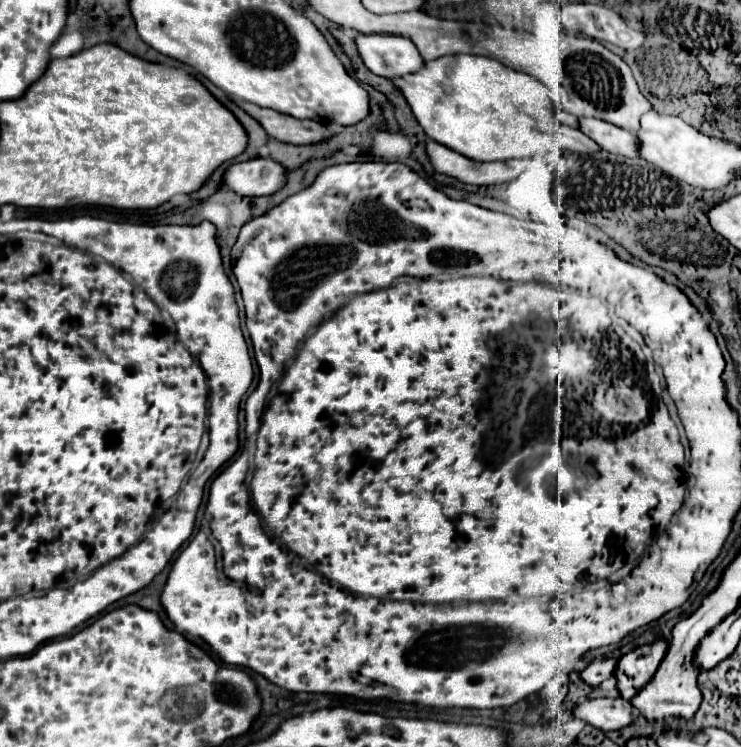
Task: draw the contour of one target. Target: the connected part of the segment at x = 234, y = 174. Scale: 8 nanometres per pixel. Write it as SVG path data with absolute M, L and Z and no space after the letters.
M250 159L228 167L224 185L246 197L262 197L280 191L288 181L288 169L274 159Z

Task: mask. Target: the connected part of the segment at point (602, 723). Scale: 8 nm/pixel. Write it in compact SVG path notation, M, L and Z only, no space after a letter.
M598 697L598 699L588 699L584 703L578 703L574 707L574 717L586 721L596 729L614 731L632 723L632 711L634 709L630 709L630 703L624 701L622 697L616 699Z

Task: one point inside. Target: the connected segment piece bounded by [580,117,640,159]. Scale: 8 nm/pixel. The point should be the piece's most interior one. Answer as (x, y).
(613, 139)

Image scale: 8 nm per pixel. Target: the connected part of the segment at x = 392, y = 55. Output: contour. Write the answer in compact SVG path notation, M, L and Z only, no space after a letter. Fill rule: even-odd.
M360 35L358 51L364 65L380 77L404 77L424 67L416 45L406 37L394 35Z

